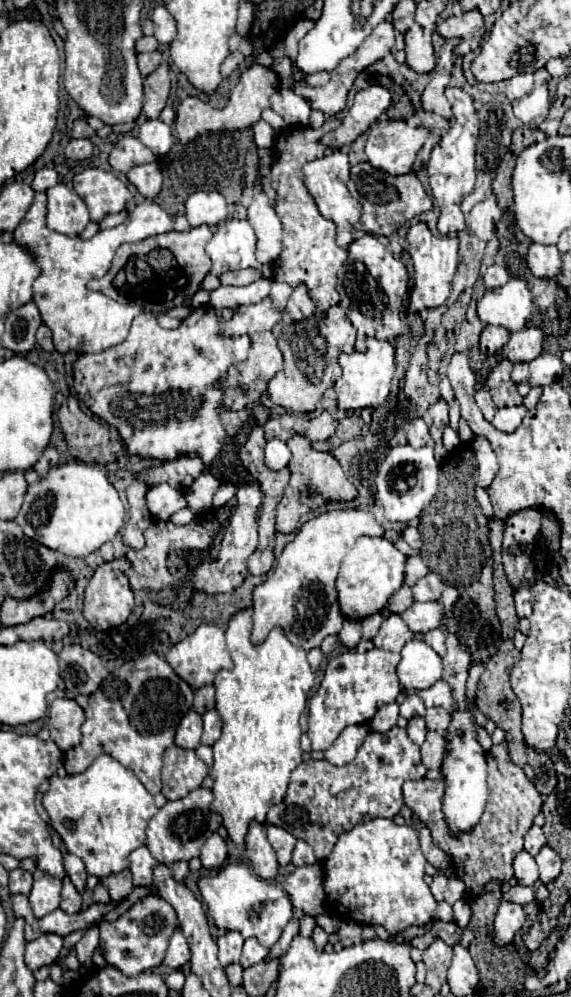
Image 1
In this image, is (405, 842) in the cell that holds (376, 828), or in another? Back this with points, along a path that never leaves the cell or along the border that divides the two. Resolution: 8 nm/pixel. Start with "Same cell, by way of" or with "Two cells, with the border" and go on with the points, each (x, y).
Same cell, by way of (408, 837)

